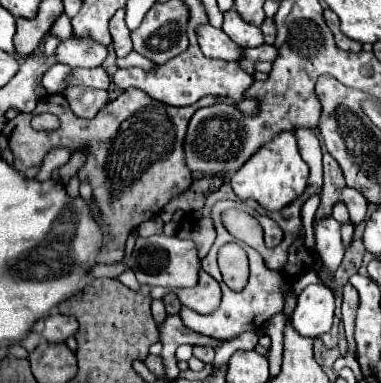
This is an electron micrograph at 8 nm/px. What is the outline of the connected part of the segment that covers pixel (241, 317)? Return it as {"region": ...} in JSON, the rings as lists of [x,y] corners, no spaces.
{"region":[[[239,242],[239,246],[247,252],[249,256],[249,266],[251,266],[251,274],[249,274],[249,282],[247,286],[241,290],[241,292],[235,292],[231,288],[225,286],[225,282],[221,280],[219,286],[223,290],[223,300],[219,304],[219,308],[211,314],[195,314],[191,308],[187,306],[181,306],[179,310],[179,316],[183,320],[183,324],[197,332],[197,334],[203,334],[203,336],[209,336],[209,338],[219,338],[219,340],[227,340],[227,338],[235,338],[247,330],[261,330],[263,324],[279,314],[283,310],[283,304],[285,304],[285,298],[283,298],[283,292],[281,292],[281,282],[283,282],[283,276],[275,270],[267,270],[265,264],[263,264],[263,258],[261,254],[255,250],[255,248],[249,248],[247,244]]]}

